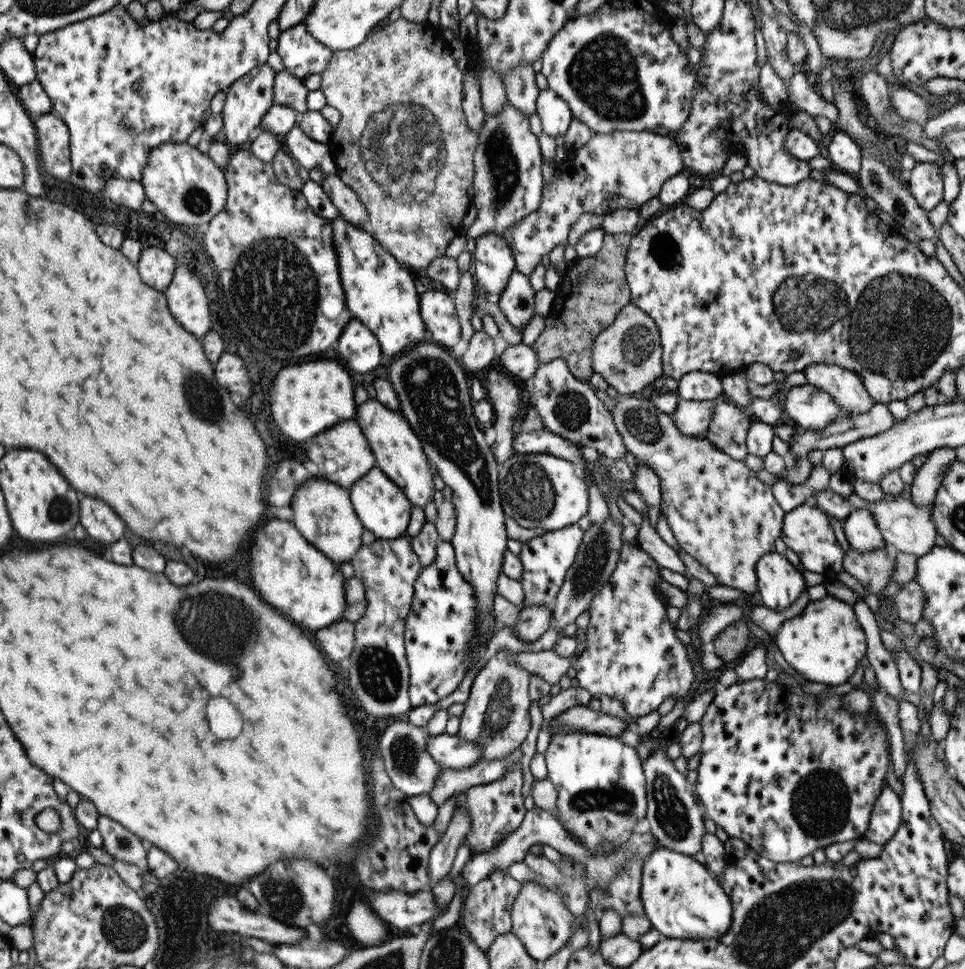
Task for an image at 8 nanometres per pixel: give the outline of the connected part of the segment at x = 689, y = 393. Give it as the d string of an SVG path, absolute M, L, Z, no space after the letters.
M689 372L679 379L675 394L683 400L714 400L723 395L721 380L705 372Z

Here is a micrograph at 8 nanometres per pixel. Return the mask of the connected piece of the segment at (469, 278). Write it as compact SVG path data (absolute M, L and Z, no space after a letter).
M469 269L459 272L459 274L458 285L452 295L454 297L454 309L460 326L460 339L463 344L468 344L468 340L474 333L469 323L469 318L476 311L473 304L478 289L474 282L474 277L469 273Z

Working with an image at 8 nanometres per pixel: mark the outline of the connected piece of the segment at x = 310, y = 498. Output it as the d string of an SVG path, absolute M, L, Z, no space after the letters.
M309 478L297 487L291 500L295 530L319 552L335 563L349 562L361 544L363 527L353 510L349 493L335 483Z

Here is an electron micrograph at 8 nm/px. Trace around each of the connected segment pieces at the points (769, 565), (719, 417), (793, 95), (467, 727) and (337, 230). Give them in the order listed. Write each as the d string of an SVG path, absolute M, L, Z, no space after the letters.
M775 551L760 556L755 565L755 577L762 607L775 612L785 610L806 591L800 572Z
M730 401L717 403L712 408L707 428L700 436L733 460L742 461L748 453L745 437L751 421L744 410Z
M795 70L790 80L788 100L793 104L795 110L803 110L808 115L823 115L831 120L834 129L838 130L837 108L833 103L824 102L817 92L817 88L807 84L803 73Z
M501 649L485 662L473 678L468 698L463 704L463 713L458 717L457 738L478 744L482 748L481 760L501 760L514 748L518 748L525 734L529 732L528 709L531 700L528 697L528 680L530 673L516 665L516 662L512 660L512 654L508 650Z
M338 214L330 221L330 226L340 283L344 290L343 302L352 318L373 333L381 352L393 358L415 343L430 340L418 309L419 297L412 274L375 241L368 230L351 226Z

